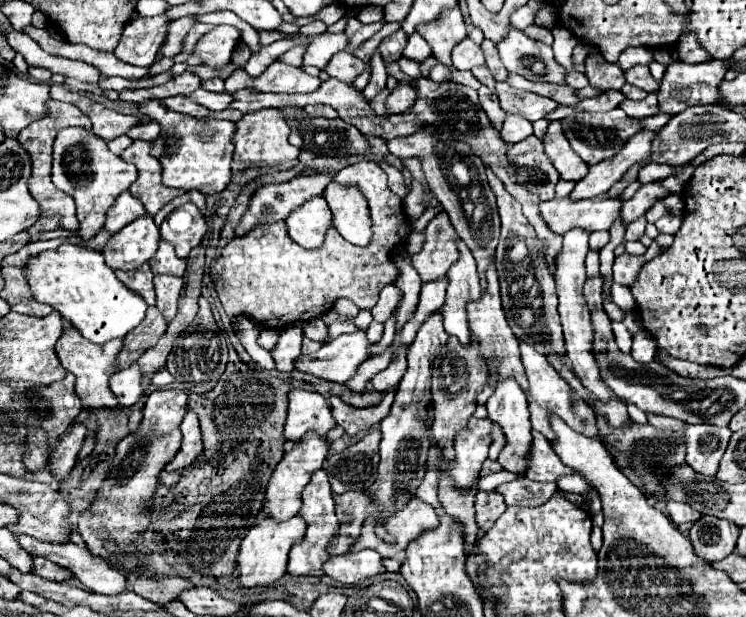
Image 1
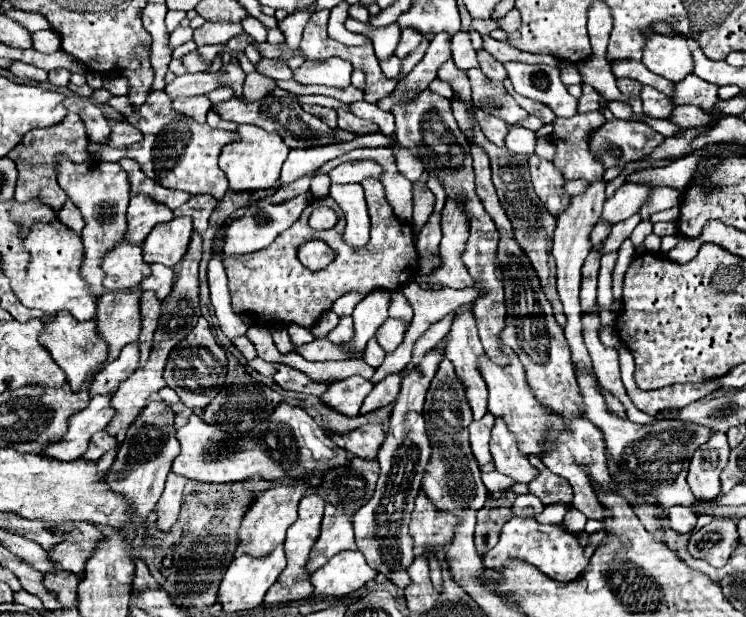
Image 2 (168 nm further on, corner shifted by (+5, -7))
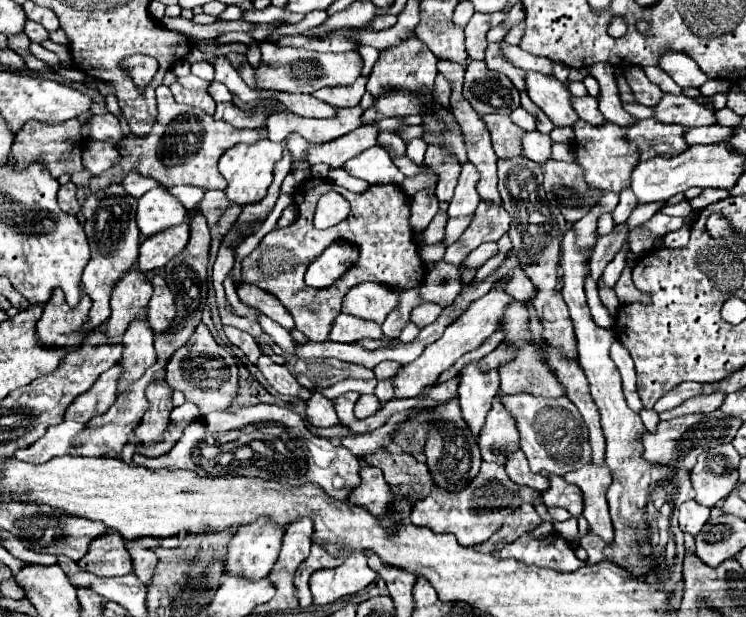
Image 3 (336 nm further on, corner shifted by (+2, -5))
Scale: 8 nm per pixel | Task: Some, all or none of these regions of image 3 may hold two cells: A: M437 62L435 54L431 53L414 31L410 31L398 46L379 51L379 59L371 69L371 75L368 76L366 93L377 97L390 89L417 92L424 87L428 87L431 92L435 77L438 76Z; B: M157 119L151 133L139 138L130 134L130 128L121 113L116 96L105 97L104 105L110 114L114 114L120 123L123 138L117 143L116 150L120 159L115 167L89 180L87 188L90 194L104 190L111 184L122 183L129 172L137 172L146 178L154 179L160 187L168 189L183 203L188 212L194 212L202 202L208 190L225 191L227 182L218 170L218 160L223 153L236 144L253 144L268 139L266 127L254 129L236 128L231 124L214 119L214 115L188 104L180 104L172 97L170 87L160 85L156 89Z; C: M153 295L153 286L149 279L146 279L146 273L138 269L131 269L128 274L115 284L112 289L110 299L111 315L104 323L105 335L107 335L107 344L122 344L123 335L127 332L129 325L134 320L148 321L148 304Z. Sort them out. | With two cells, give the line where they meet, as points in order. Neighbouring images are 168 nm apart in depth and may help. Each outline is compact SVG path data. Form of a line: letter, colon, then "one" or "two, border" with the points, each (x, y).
A: one
B: two, border (168, 189), (173, 185), (189, 184), (206, 190)
C: one

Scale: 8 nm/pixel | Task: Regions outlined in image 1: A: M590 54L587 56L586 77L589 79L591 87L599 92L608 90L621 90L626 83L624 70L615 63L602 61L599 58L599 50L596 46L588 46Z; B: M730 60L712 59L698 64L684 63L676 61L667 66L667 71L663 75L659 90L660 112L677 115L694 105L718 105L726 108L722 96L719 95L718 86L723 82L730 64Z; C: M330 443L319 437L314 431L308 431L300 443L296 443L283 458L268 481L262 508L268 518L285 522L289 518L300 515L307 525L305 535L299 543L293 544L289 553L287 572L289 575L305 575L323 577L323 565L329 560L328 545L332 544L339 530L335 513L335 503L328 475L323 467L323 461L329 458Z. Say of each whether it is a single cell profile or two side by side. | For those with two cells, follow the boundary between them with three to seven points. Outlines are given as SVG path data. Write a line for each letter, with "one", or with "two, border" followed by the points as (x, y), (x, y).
A: one
B: one
C: two, border (321, 468), (310, 477), (302, 489), (301, 505), (298, 514)

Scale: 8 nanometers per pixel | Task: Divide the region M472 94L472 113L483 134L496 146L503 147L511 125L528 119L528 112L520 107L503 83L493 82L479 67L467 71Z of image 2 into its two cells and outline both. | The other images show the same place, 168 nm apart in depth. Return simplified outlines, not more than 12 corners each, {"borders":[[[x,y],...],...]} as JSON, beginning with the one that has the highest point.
{"borders":[[[468,70],[473,107],[509,126],[528,119],[503,83]],[[473,107],[483,134],[496,146],[503,147],[509,125],[504,120]]]}

